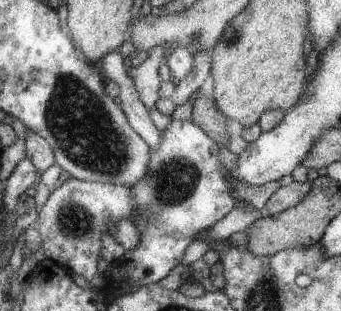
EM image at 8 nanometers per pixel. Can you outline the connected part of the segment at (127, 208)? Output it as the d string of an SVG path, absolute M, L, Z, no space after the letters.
M75 177L65 179L49 193L34 224L41 237L43 258L56 261L73 274L83 276L90 287L97 294L101 294L101 290L107 284L101 280L101 275L95 270L95 262L101 250L101 234L107 233L107 222L126 218L131 221L137 209L138 206L133 200L129 186L87 182Z

